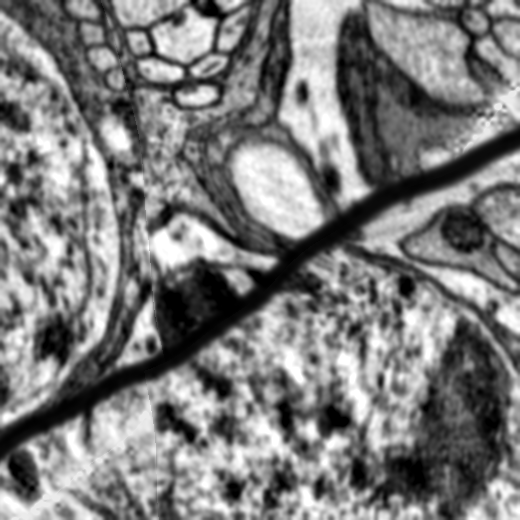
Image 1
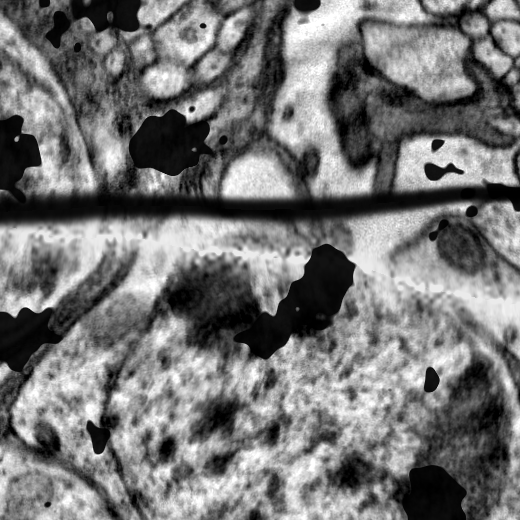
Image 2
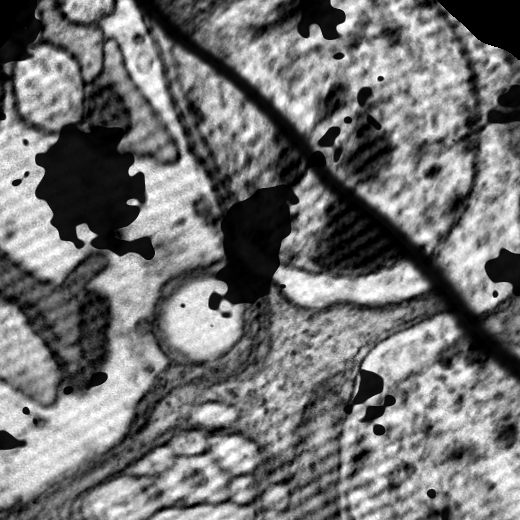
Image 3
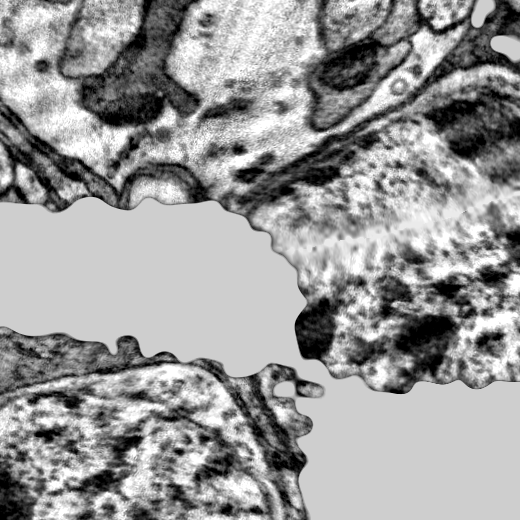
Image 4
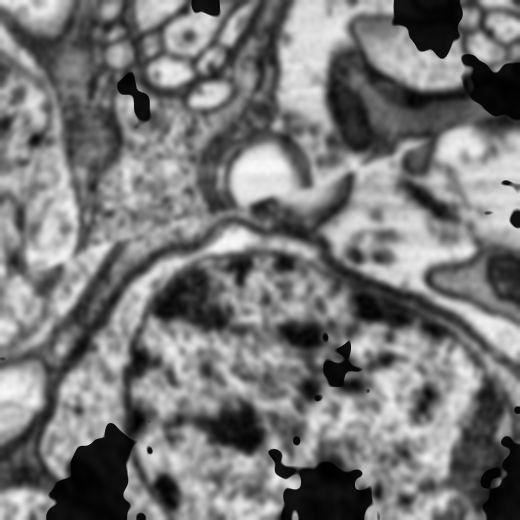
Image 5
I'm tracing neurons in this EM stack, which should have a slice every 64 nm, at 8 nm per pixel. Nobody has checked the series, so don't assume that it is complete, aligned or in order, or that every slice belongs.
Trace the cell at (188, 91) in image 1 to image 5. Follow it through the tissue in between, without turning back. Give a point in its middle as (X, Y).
(208, 94)

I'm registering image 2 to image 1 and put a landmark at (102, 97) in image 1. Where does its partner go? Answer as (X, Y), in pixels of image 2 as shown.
(98, 95)

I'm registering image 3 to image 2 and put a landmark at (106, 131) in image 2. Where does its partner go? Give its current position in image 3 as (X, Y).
(316, 448)

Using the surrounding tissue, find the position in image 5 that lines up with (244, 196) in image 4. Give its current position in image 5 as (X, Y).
(324, 255)

